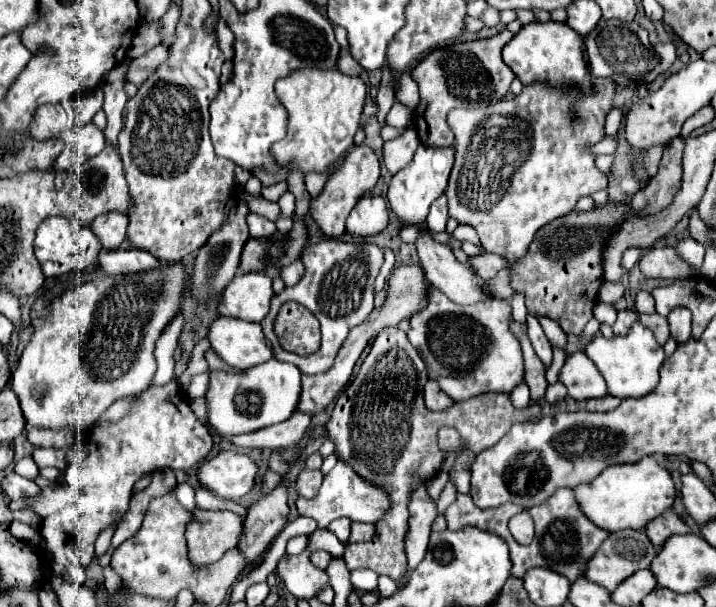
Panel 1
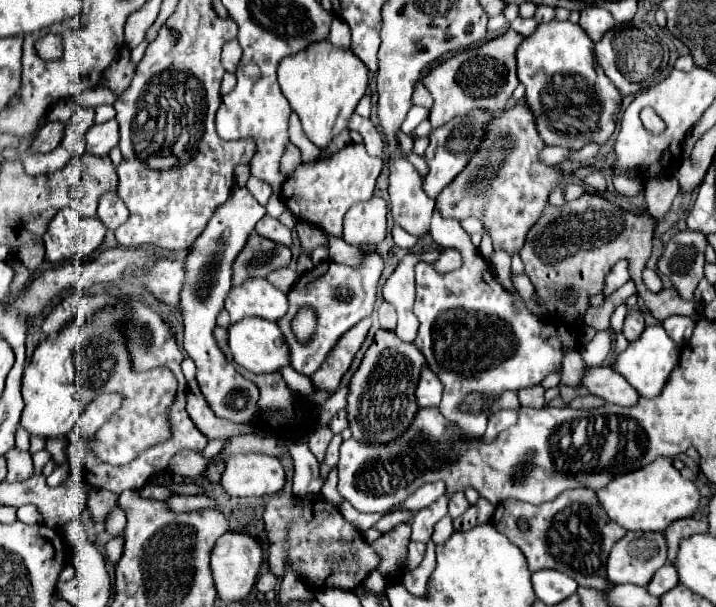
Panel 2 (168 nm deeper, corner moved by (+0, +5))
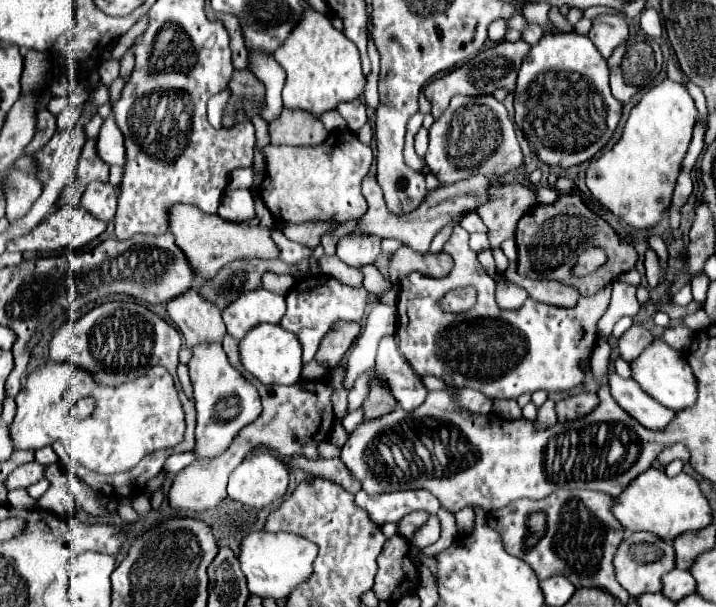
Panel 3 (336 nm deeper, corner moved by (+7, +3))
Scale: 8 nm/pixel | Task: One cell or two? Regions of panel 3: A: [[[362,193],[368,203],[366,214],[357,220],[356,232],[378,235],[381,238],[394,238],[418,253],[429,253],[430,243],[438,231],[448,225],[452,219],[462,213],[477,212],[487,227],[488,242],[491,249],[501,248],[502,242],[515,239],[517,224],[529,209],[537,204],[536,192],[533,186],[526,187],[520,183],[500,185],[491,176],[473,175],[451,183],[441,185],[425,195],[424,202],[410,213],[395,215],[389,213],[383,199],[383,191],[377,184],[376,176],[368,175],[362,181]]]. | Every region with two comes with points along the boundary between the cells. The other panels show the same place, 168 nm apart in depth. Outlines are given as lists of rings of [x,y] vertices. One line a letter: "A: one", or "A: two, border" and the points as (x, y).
A: two, border (496, 182), (487, 190), (487, 199), (477, 211)

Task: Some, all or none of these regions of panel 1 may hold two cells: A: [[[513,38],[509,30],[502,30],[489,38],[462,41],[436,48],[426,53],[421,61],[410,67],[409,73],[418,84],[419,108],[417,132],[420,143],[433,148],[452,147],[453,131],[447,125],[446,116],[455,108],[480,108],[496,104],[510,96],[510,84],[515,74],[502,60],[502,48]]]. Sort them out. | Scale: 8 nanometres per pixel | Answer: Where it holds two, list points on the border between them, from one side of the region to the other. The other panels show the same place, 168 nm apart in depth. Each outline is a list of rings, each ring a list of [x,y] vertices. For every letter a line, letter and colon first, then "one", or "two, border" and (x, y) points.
A: one

